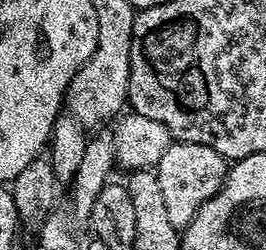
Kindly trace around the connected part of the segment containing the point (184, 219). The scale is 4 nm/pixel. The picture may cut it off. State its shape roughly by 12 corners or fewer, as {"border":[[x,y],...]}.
{"border":[[173,141],[154,169],[166,213],[184,231],[220,191],[229,163]]}

